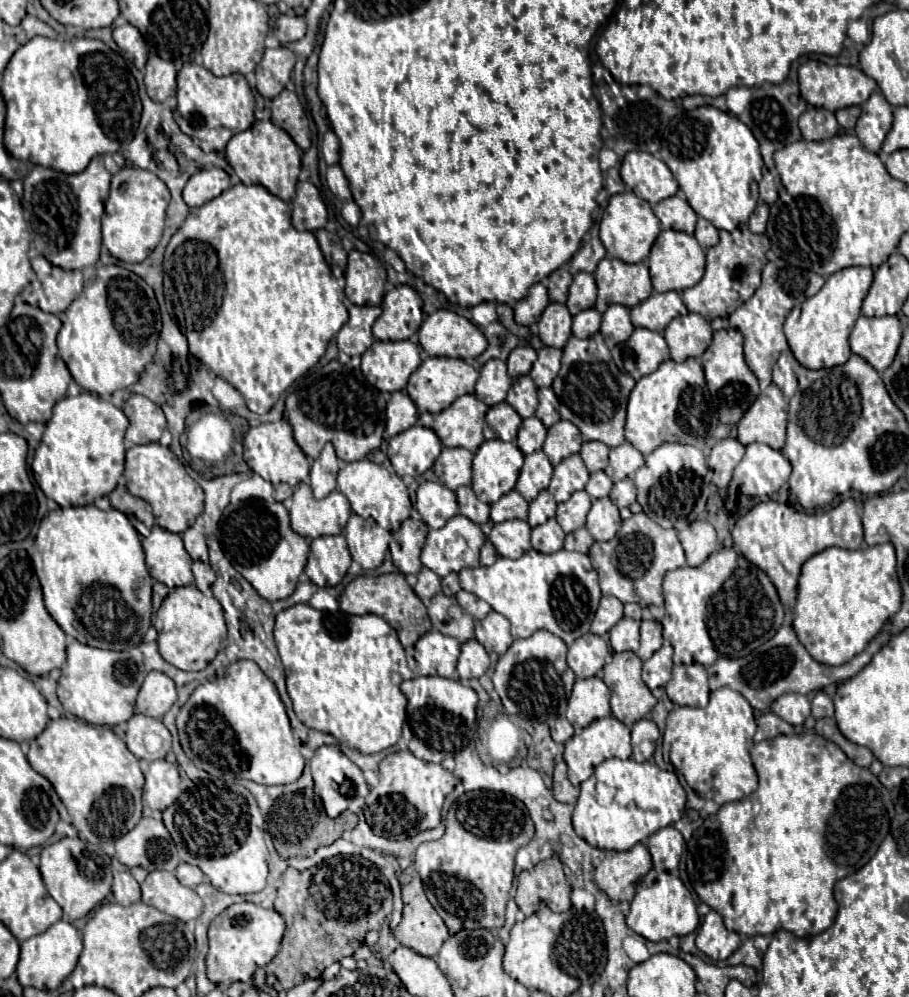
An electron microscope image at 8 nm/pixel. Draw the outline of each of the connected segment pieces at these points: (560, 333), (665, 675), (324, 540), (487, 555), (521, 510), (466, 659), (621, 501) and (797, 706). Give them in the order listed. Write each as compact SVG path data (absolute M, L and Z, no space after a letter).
M549 303L543 311L539 323L539 339L547 347L565 347L571 337L571 313L561 303Z
M663 643L663 647L643 663L643 681L649 689L665 687L665 683L671 679L671 667L673 667L671 655L673 647L669 643Z
M331 535L331 537L317 537L311 543L311 553L319 561L319 569L323 571L309 571L309 579L319 587L333 587L341 583L345 577L351 555L347 546L347 539L343 535Z
M487 541L483 547L481 547L481 565L493 565L497 561L497 551L495 547Z
M513 489L507 495L503 495L497 503L491 505L491 521L493 523L503 523L509 519L527 519L529 505L527 501Z
M469 639L461 645L461 655L457 663L459 679L473 679L481 677L489 669L489 655L483 645L475 639Z
M621 479L613 485L611 501L617 507L629 507L631 503L635 503L635 497L637 497L637 489L635 489L635 483L631 479Z
M787 693L773 701L771 711L791 725L803 725L803 721L811 715L811 703L805 695Z

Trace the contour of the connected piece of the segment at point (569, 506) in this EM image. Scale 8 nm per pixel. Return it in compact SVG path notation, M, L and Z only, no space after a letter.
M577 491L569 501L557 505L557 521L565 533L571 533L585 525L585 517L591 509L591 497L585 491Z

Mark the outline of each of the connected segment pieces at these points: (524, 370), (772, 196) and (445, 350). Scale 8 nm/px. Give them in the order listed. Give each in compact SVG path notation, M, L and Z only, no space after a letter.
M519 345L511 351L509 359L507 359L507 367L509 367L509 375L513 379L519 379L521 375L527 375L531 371L531 365L537 359L537 351L531 345Z
M767 169L763 173L763 179L759 181L759 197L765 203L769 203L769 205L773 205L778 200L778 190L775 187L775 181L773 181L773 177L771 177L771 173Z
M437 309L419 329L419 343L431 357L475 359L487 349L485 335L465 317Z

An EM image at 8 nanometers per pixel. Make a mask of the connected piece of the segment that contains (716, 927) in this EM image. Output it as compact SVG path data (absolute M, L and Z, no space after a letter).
M711 911L697 933L697 947L713 961L727 959L741 945L741 937L735 931L727 931L717 911Z

